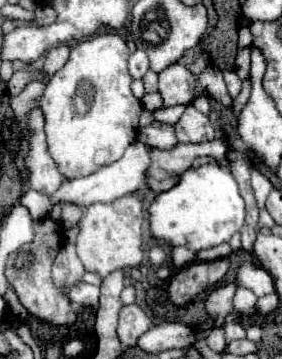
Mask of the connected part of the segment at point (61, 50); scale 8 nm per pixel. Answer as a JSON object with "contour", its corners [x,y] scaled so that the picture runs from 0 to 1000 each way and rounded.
{"contour":[[[241,120],[199,125],[199,131],[184,131],[184,136],[170,142],[163,170],[156,170],[156,198],[163,198],[170,214],[184,214],[206,192],[227,187],[227,175],[234,175],[241,159],[248,159],[248,142],[255,142],[255,131],[248,131]]]}

